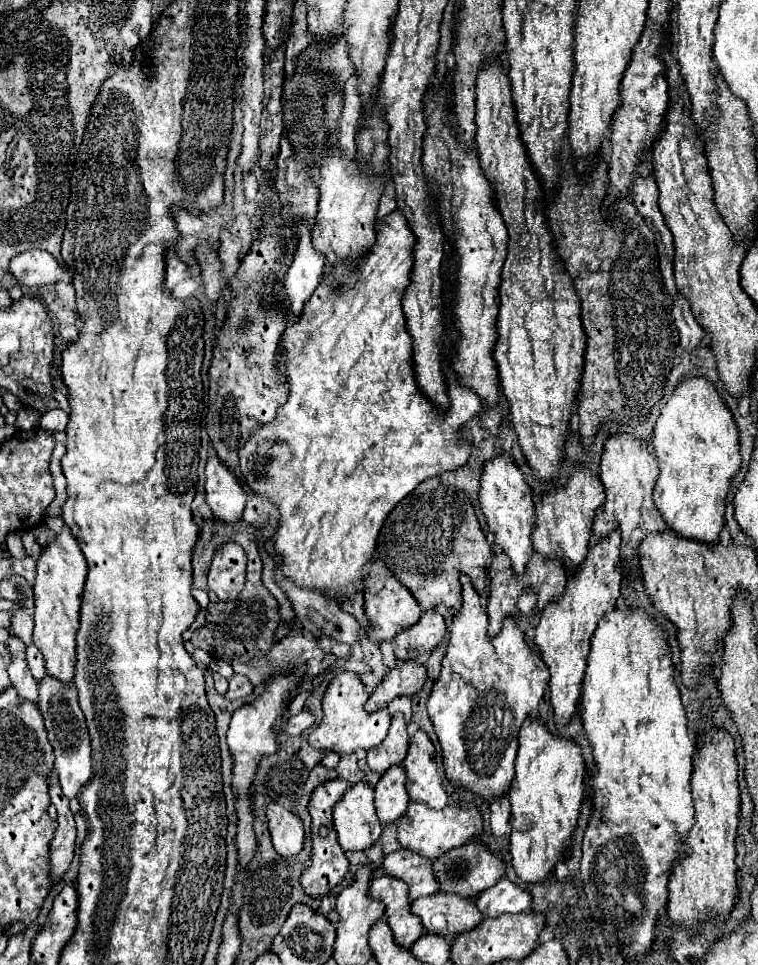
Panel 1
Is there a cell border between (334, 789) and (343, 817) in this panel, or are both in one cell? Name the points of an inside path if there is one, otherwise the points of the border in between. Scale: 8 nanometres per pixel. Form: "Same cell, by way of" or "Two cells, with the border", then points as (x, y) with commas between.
Two cells, with the border (345, 852), (338, 843), (338, 836), (334, 829), (333, 810), (336, 803), (342, 800), (350, 784)

